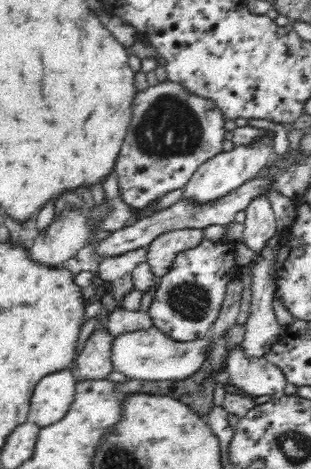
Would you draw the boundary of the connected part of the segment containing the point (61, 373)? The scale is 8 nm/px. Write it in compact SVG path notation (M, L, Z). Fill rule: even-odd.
M70 367L45 374L32 395L27 421L36 422L40 428L59 422L74 404L77 384Z

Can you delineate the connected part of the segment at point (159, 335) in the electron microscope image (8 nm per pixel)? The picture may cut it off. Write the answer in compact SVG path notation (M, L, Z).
M154 324L143 329L122 332L112 342L109 353L112 368L128 379L184 380L194 374L206 359L210 337L196 342L180 342L169 338Z

